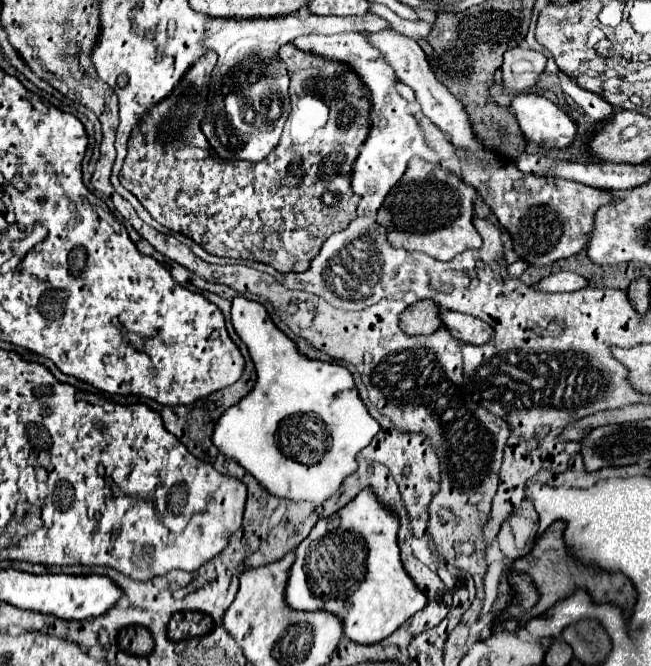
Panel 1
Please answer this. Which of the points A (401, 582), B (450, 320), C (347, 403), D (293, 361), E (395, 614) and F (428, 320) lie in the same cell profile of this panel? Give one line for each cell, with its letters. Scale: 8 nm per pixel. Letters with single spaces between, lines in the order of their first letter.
A E
B
C D
F

